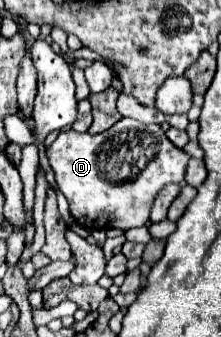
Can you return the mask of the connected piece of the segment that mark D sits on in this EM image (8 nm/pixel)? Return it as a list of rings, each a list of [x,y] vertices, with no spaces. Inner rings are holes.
[[[121,118],[113,128],[89,136],[87,132],[75,132],[75,130],[61,130],[55,142],[47,148],[49,164],[55,172],[57,186],[65,194],[69,202],[71,216],[87,230],[93,228],[121,228],[129,230],[135,226],[143,226],[149,220],[149,212],[153,206],[153,198],[159,194],[159,190],[165,184],[181,184],[185,176],[185,166],[189,156],[173,146],[165,132],[157,124],[141,124],[133,118]]]

